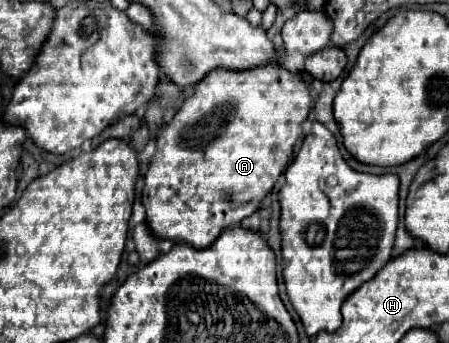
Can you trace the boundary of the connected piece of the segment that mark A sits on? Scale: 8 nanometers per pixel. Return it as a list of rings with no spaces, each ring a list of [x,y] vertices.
[[[265,64],[265,66],[255,66],[255,68],[249,68],[249,70],[215,68],[201,82],[197,82],[193,94],[181,104],[181,108],[177,110],[173,120],[157,136],[157,154],[155,154],[155,160],[151,160],[149,170],[145,174],[143,206],[147,210],[147,224],[153,230],[153,234],[157,238],[163,238],[163,240],[167,238],[167,240],[175,240],[175,242],[193,244],[193,248],[207,248],[219,236],[221,230],[225,230],[229,226],[235,226],[241,220],[245,220],[247,216],[251,216],[261,206],[263,198],[271,192],[273,184],[279,180],[279,176],[287,168],[287,164],[289,164],[289,160],[291,160],[291,156],[295,152],[295,146],[303,138],[303,122],[309,118],[309,112],[311,112],[311,108],[315,104],[315,98],[311,96],[309,84],[311,82],[309,82],[305,72],[291,72],[283,64]]]

